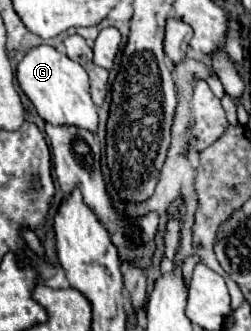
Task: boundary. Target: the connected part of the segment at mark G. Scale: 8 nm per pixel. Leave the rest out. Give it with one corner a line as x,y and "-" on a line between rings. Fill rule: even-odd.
42,44
28,50
20,58
16,68
16,78
22,92
30,98
30,102
34,104
42,120
50,124
72,124
72,126
96,132
96,126
98,126
96,104
92,102
88,92
88,74
78,62
70,60
66,54
62,54
54,46

